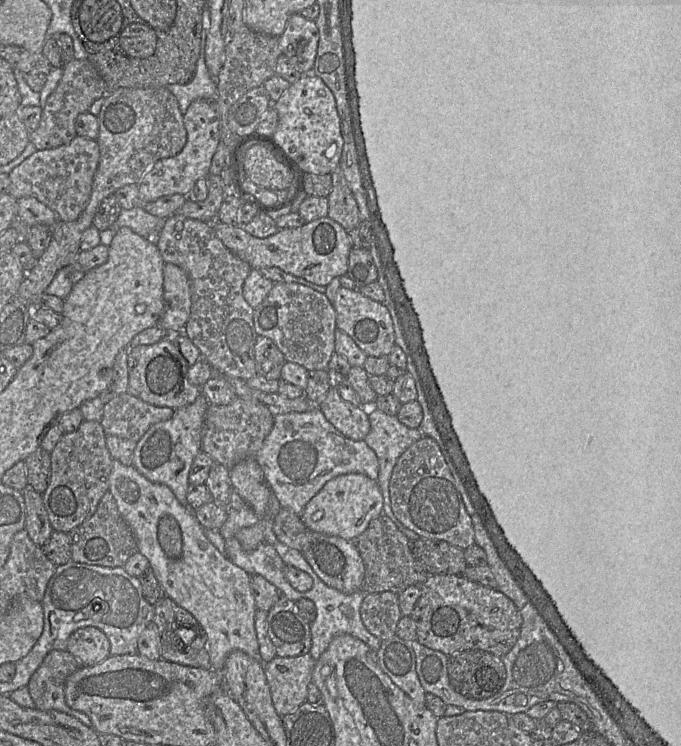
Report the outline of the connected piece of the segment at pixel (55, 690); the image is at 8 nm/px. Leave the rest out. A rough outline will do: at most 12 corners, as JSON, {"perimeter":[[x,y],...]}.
{"perimeter":[[52,650],[31,676],[37,709],[63,712],[92,727],[65,701],[65,682],[81,666]]}

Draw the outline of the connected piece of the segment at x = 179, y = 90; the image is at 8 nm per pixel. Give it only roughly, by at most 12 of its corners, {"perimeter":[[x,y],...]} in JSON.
{"perimeter":[[210,10],[203,12],[200,55],[193,78],[166,88],[184,114],[198,99],[215,101],[216,79],[206,66]]}

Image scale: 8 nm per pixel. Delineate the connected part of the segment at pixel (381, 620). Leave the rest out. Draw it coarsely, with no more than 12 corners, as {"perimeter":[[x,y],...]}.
{"perimeter":[[366,594],[367,630],[386,640],[402,617],[398,594]]}

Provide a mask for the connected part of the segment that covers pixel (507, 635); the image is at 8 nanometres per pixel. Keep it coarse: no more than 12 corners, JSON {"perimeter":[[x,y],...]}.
{"perimeter":[[431,574],[410,615],[420,644],[499,657],[522,616],[495,588]]}

